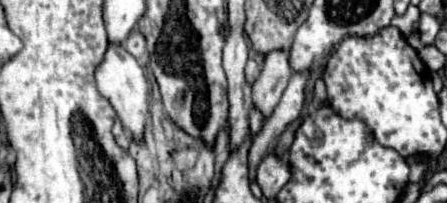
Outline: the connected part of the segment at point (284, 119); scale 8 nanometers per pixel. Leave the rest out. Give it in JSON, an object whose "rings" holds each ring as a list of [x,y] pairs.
{"rings":[[[294,73],[288,87],[282,93],[282,99],[274,113],[270,115],[270,121],[262,127],[260,135],[254,137],[252,147],[248,151],[248,169],[250,169],[250,181],[256,177],[256,169],[260,161],[268,155],[268,147],[280,137],[280,133],[298,119],[300,109],[304,105],[304,87],[306,87],[306,75],[304,73]]]}

